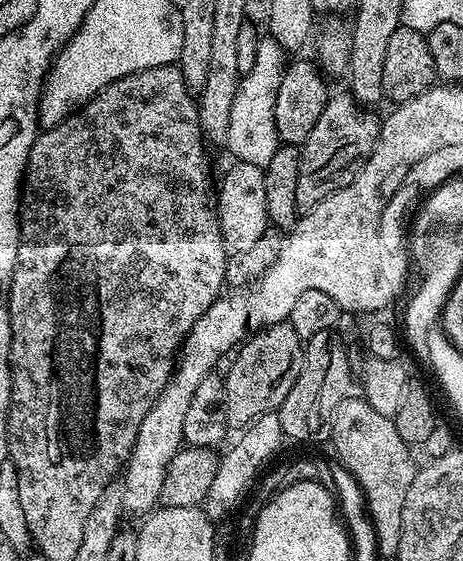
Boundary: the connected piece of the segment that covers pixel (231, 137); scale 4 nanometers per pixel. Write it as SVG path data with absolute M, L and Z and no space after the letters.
M262 39L258 42L256 63L252 71L240 77L238 90L232 99L232 115L228 115L228 135L225 148L230 148L234 159L265 167L276 155L279 147L276 131L276 93L280 91L280 79L286 70L288 57L284 49L273 39Z

